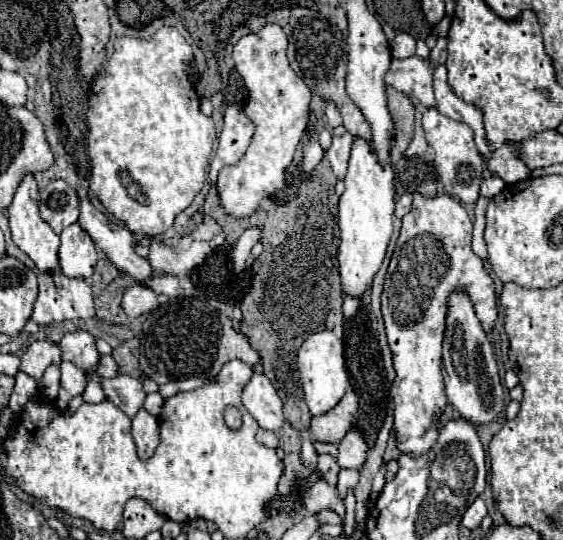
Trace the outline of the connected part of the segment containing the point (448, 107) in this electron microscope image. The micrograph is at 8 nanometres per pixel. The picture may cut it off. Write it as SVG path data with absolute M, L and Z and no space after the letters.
M437 64L433 68L433 90L435 90L435 100L437 100L437 110L453 120L465 122L473 128L475 132L475 144L483 156L491 156L493 146L485 140L485 128L483 128L483 114L477 106L471 106L463 100L459 100L451 86L447 84L447 68L443 64Z

